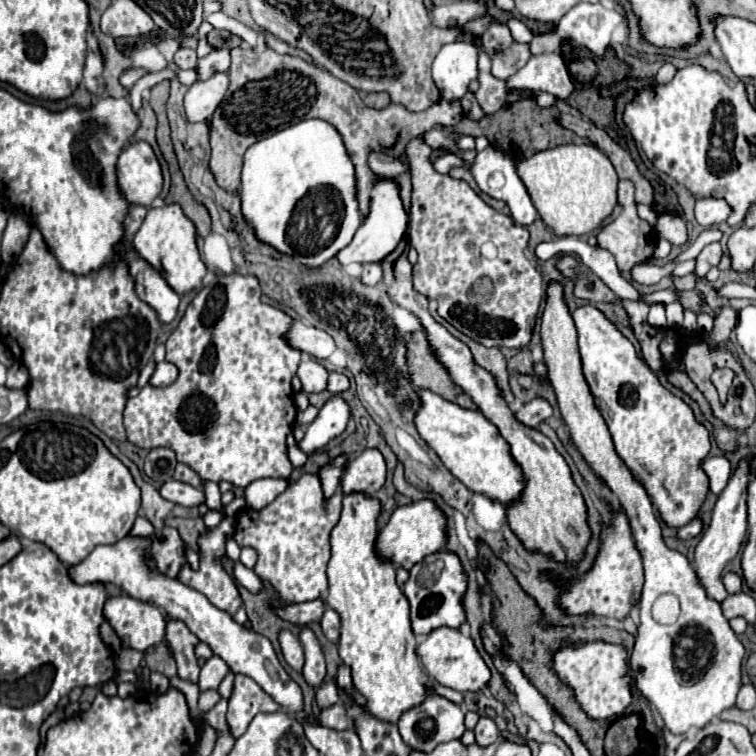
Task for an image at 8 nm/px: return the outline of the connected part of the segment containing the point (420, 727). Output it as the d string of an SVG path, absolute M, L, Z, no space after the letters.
M429 689L429 693L425 693L425 701L421 701L421 705L417 705L401 715L401 721L397 723L397 727L399 727L403 741L411 749L421 749L421 751L433 751L439 743L445 743L451 739L461 739L461 735L465 733L461 707L445 697L437 697L437 693L433 693L433 689Z

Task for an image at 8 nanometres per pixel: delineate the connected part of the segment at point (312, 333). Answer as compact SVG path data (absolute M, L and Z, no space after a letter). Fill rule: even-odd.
M297 319L287 337L289 337L291 347L301 349L303 353L313 355L315 359L327 359L337 349L337 345L329 333L325 333L317 327L305 327Z

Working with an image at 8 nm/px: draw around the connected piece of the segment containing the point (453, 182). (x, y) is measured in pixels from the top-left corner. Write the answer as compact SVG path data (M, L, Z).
M415 137L405 147L413 177L409 241L419 253L413 265L413 289L427 299L435 299L437 313L473 341L485 347L525 347L531 341L531 331L545 295L541 273L523 253L529 231L517 225L509 215L489 207L465 181L437 173L429 163L429 153L431 147L423 137Z

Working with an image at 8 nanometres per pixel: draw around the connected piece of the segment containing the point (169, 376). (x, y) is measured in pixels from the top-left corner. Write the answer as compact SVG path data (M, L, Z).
M161 361L161 363L157 363L157 369L155 369L149 383L155 385L155 387L167 387L175 379L177 379L177 367L173 363L169 363L169 361Z

